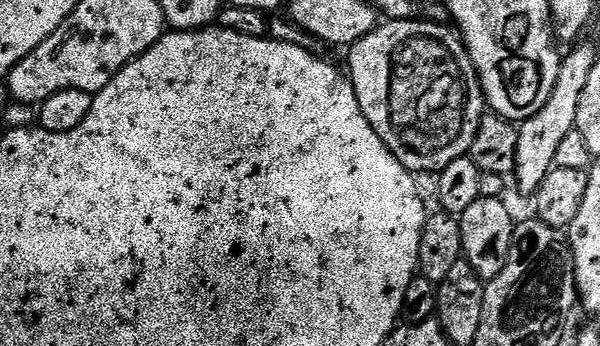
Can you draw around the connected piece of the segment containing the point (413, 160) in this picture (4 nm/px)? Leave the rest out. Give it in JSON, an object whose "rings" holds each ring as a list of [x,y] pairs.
{"rings":[[[413,18],[408,20],[388,20],[381,23],[370,34],[366,34],[366,38],[357,40],[351,45],[348,56],[348,68],[352,71],[350,75],[350,86],[356,91],[356,102],[359,111],[363,112],[365,120],[370,122],[374,135],[380,139],[381,144],[387,146],[389,152],[396,155],[396,160],[402,162],[402,166],[409,173],[416,172],[433,172],[439,174],[444,171],[446,166],[450,166],[450,162],[454,162],[458,158],[468,156],[472,150],[472,143],[480,129],[480,122],[486,115],[486,101],[483,92],[480,91],[480,78],[476,71],[476,67],[472,65],[472,58],[468,54],[467,48],[464,47],[463,39],[455,31],[452,32],[440,22],[433,22],[431,19]]]}

